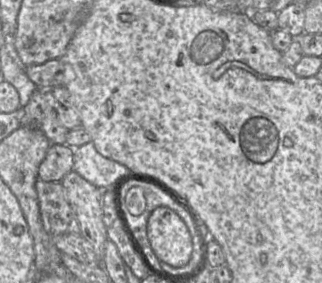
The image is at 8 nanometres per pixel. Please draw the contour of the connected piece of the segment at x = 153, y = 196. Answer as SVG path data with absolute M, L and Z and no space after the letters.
M130 181L122 188L121 200L131 232L146 258L156 267L159 267L159 263L147 237L147 222L149 216L157 207L166 206L171 208L183 219L190 233L195 231L189 215L167 194L154 185Z

